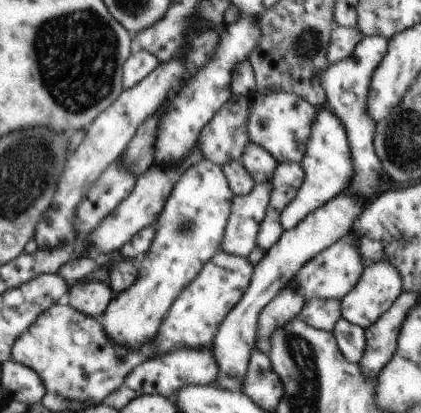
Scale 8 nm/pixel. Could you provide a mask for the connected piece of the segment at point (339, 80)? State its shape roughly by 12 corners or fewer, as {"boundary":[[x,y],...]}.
{"boundary":[[363,36],[321,72],[326,106],[347,132],[349,188],[372,200],[382,165],[367,113],[389,39]]}

